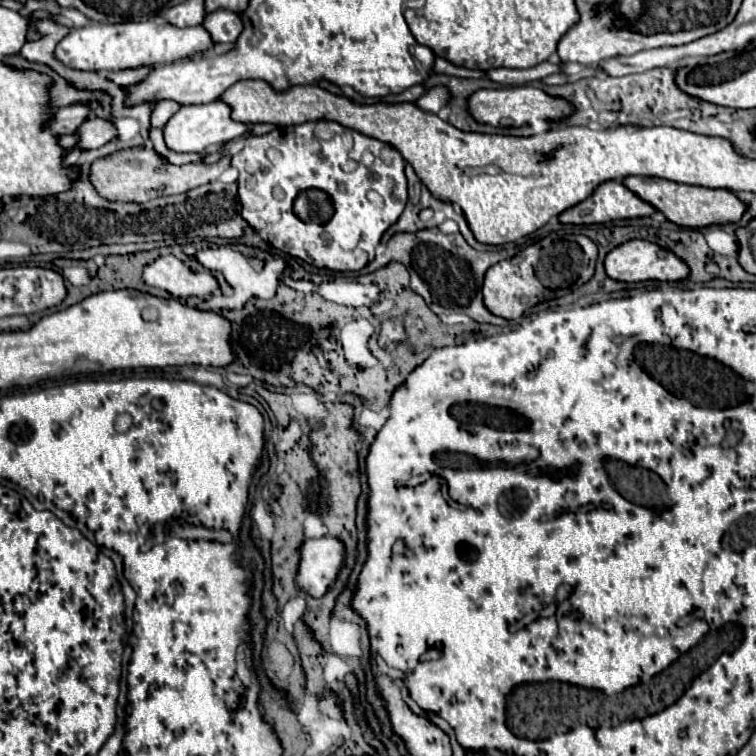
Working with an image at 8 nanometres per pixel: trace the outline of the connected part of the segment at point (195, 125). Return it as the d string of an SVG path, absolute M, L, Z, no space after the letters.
M213 101L209 105L183 105L165 123L165 129L163 129L165 145L175 153L203 153L213 145L221 145L235 137L245 135L249 131L249 127L245 123L233 121L229 117L229 113L231 113L231 109L221 101Z

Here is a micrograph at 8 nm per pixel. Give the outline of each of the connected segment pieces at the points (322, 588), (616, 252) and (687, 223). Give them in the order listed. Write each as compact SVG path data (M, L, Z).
M331 535L307 539L299 549L295 583L311 597L323 597L343 565L343 545Z
M631 239L623 245L617 245L611 249L605 257L605 273L615 279L615 281L627 281L627 283L637 283L637 281L681 281L689 275L689 267L669 249L663 249L655 243L643 241L643 239Z
M627 177L623 179L625 187L637 193L643 201L651 203L657 211L661 211L669 221L687 229L701 229L709 225L729 225L741 221L747 211L747 203L743 203L735 193L725 189L709 189L709 187L693 187L675 183L659 177Z

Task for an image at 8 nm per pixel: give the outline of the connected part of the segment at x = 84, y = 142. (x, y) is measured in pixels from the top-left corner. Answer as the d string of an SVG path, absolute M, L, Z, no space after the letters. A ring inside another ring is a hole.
M95 117L91 121L83 121L75 129L75 135L79 137L75 149L83 149L83 151L97 149L97 147L109 143L115 137L115 125L109 123L109 121L99 119L99 117Z

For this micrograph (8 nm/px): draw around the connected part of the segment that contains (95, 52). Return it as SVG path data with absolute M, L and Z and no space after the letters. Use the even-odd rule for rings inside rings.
M145 15L145 21L129 21L129 23L95 23L92 21L89 27L73 29L67 33L55 47L55 59L71 69L81 71L115 71L115 69L137 69L147 65L167 65L181 59L191 59L195 55L205 55L215 47L211 33L203 27L178 28L168 21L163 27L158 27L153 17ZM187 49L191 49L189 57L149 57L149 55L181 55ZM125 51L131 53L131 57L125 57Z

